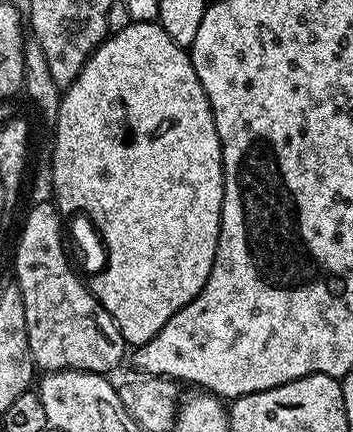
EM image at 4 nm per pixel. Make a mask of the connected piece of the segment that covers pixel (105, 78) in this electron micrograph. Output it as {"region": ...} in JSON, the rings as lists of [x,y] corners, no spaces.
{"region":[[[131,21],[128,28],[111,33],[91,52],[90,58],[68,87],[68,92],[61,95],[59,110],[61,117],[52,125],[54,151],[50,154],[50,178],[54,181],[53,197],[62,198],[63,207],[78,206],[77,213],[89,217],[101,233],[102,245],[108,255],[108,268],[93,279],[94,299],[102,304],[108,316],[112,316],[127,347],[143,346],[152,340],[152,336],[156,336],[156,332],[160,332],[160,328],[164,328],[164,324],[168,324],[168,320],[172,320],[172,316],[176,316],[176,312],[180,312],[180,308],[187,306],[202,291],[210,279],[212,264],[216,260],[218,233],[222,223],[222,145],[216,132],[210,101],[196,76],[196,68],[189,53],[183,46],[176,44],[176,40],[172,40],[172,36],[168,36],[168,32],[164,32],[157,21]]]}

